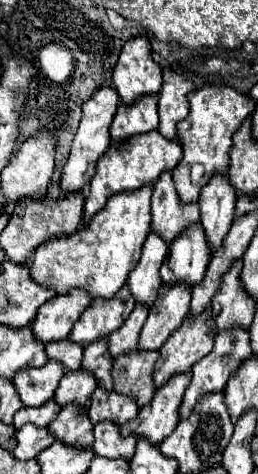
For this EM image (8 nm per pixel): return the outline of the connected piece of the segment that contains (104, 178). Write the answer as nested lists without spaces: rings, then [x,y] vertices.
[[[153,130],[149,134],[139,134],[133,136],[117,146],[109,146],[107,152],[97,160],[97,172],[89,182],[89,192],[87,192],[87,200],[85,200],[85,216],[83,220],[91,220],[93,214],[97,214],[109,196],[117,194],[117,192],[125,192],[125,190],[137,190],[145,184],[155,184],[157,176],[163,170],[175,168],[177,160],[181,160],[181,142],[177,138],[169,140],[165,136],[161,136],[159,130]]]

